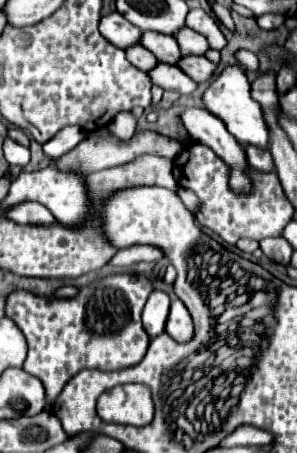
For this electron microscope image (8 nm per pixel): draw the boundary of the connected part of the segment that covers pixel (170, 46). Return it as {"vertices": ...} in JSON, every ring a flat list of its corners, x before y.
{"vertices":[[143,32,139,44,145,46,151,54,157,54,157,60,159,60,159,62,177,64,177,60,181,58,181,52,179,52,179,46,177,46,175,38,169,38,167,34]]}

